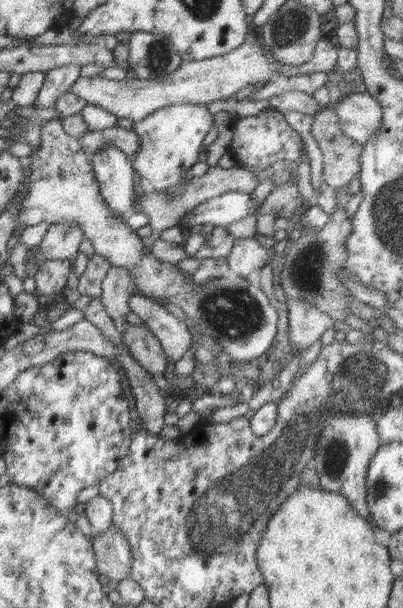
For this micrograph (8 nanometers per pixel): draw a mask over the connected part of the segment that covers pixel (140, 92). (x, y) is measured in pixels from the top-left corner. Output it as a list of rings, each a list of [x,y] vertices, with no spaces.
[[[252,29],[246,34],[243,44],[229,54],[215,56],[206,60],[183,61],[183,64],[171,72],[171,76],[157,78],[157,80],[108,80],[97,75],[93,77],[81,77],[69,90],[71,94],[85,100],[86,104],[99,106],[120,118],[131,119],[134,122],[144,120],[149,114],[175,104],[205,104],[222,102],[228,104],[229,97],[233,97],[239,90],[249,85],[260,82],[267,84],[279,76],[277,72],[276,58],[267,54]]]

